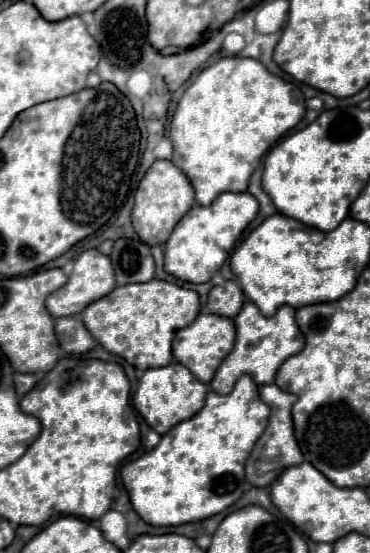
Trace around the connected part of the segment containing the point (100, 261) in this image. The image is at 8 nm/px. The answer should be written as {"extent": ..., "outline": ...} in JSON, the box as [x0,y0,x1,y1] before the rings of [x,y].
{"extent":[45,249,115,319],"outline":[[[89,249],[89,251],[83,251],[77,259],[75,259],[75,267],[73,267],[73,273],[69,275],[67,283],[57,289],[55,293],[51,293],[45,301],[45,307],[47,311],[51,313],[53,319],[57,317],[67,317],[67,315],[77,315],[81,313],[89,303],[105,297],[107,293],[111,293],[115,289],[115,275],[113,275],[113,267],[111,267],[111,261],[107,255],[99,253],[97,249]]]}

